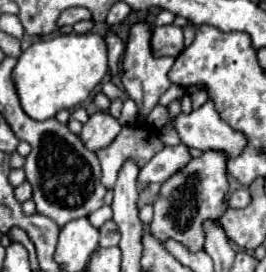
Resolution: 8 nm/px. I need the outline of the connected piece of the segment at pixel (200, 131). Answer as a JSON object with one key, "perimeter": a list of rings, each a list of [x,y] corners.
{"perimeter":[[[213,101],[193,109],[189,115],[181,113],[173,121],[173,127],[187,147],[201,151],[221,151],[227,159],[237,157],[247,147],[247,137],[221,121]]]}

